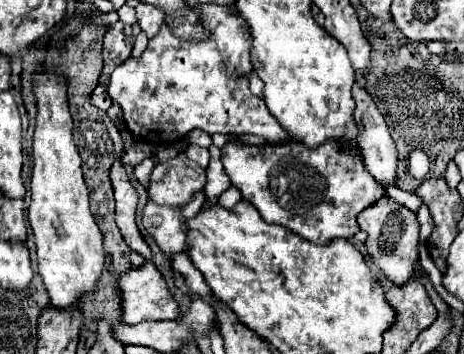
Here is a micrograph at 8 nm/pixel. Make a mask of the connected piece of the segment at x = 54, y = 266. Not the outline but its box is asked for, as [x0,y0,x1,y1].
[29,73,105,309]

